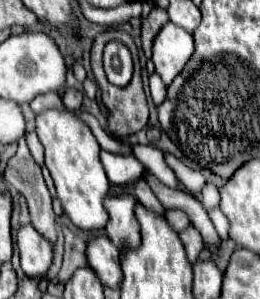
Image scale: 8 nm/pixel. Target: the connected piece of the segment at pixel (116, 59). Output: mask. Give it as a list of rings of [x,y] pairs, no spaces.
[[[112,40],[112,48],[104,48],[104,72],[110,84],[114,86],[126,86],[132,78],[132,58],[128,48],[118,42]]]

